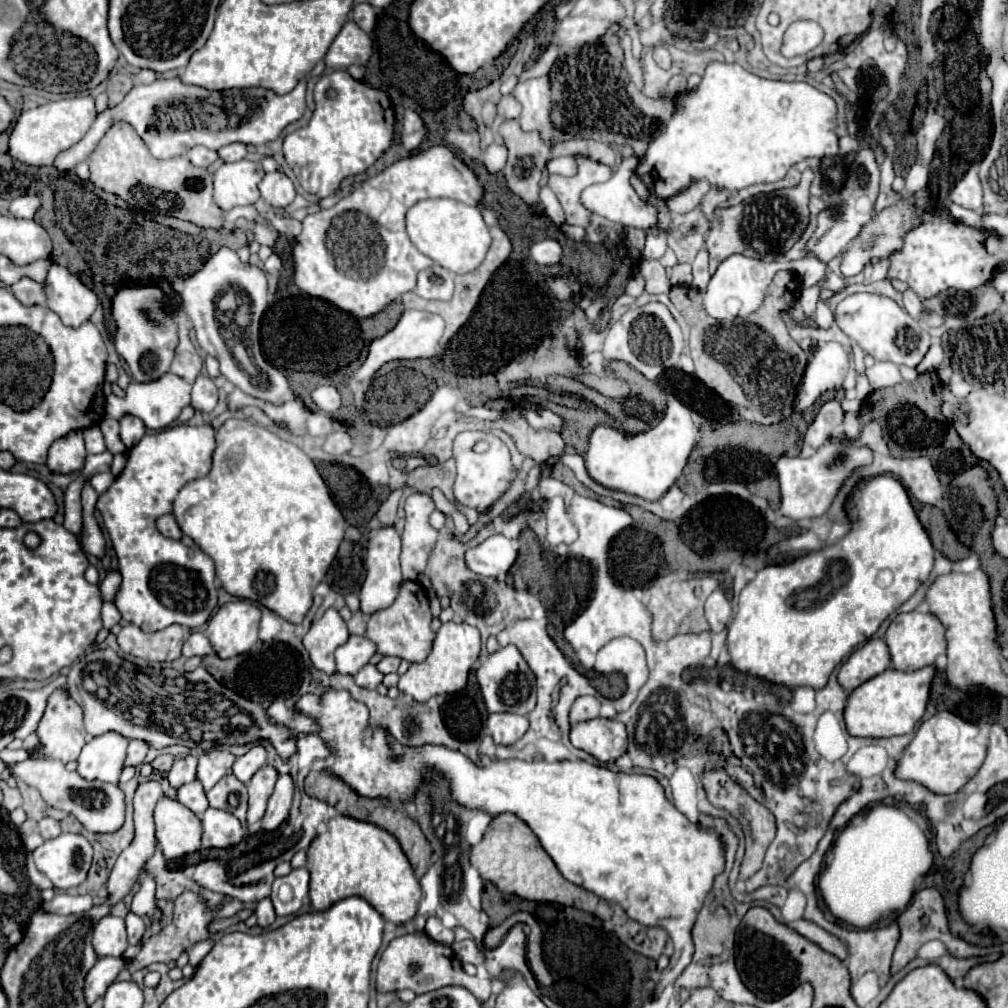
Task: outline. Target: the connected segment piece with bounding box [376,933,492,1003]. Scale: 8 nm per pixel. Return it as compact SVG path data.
M412 933L412 935L404 935L404 937L396 937L394 941L390 941L390 945L384 949L382 957L380 957L380 963L378 963L378 975L376 975L376 989L378 991L400 991L400 989L412 989L416 995L420 993L428 993L428 991L434 991L434 989L440 989L440 987L446 987L446 985L460 985L464 989L468 989L480 1003L484 1003L490 995L492 995L492 979L482 979L480 977L470 977L464 969L462 969L462 963L454 957L454 951L446 945L440 945L440 943L434 943L430 941L430 937L426 937L426 933Z

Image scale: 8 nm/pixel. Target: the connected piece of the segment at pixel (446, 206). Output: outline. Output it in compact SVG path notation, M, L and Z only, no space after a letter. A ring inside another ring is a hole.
M430 197L412 205L406 213L406 231L416 249L452 273L470 273L486 257L490 231L482 221L480 209L454 201L450 197Z

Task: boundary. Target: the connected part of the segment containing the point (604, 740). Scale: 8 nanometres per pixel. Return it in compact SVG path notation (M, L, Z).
M590 719L572 727L570 741L602 763L616 761L626 753L626 727L616 719Z

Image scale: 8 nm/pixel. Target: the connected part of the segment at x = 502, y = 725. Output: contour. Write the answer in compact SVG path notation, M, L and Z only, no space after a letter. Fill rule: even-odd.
M494 713L488 717L488 729L496 745L512 745L528 731L528 717L516 713Z

